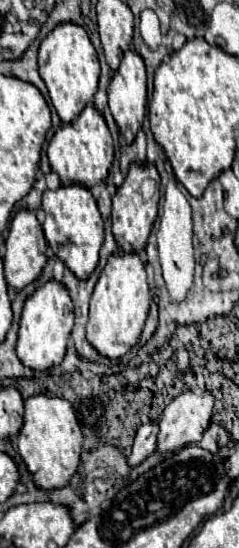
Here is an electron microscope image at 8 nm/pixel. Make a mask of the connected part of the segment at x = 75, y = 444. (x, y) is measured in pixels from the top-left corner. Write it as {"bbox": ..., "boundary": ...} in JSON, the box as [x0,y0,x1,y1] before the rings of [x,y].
{"bbox":[17,393,83,489],"boundary":[[[43,393],[31,395],[25,399],[23,425],[17,433],[17,449],[29,473],[33,475],[35,485],[45,487],[45,489],[67,485],[69,477],[77,471],[81,443],[83,443],[83,433],[75,417],[73,405],[67,399],[47,397]]]}

